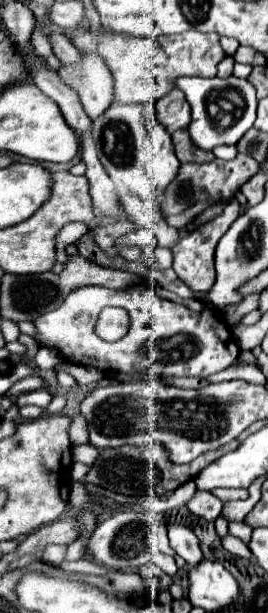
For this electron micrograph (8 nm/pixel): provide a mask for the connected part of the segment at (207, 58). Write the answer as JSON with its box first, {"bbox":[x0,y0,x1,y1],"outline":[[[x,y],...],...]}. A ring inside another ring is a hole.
{"bbox":[70,28,226,102],"outline":[[[88,28],[74,30],[70,34],[72,44],[84,52],[98,52],[112,76],[114,76],[114,98],[118,102],[158,102],[164,92],[174,88],[174,80],[180,76],[202,76],[212,78],[216,74],[218,62],[226,56],[220,46],[218,34],[202,34],[202,32],[182,32],[160,38],[134,38],[122,34],[110,34],[102,28],[100,36],[92,36]]]}

